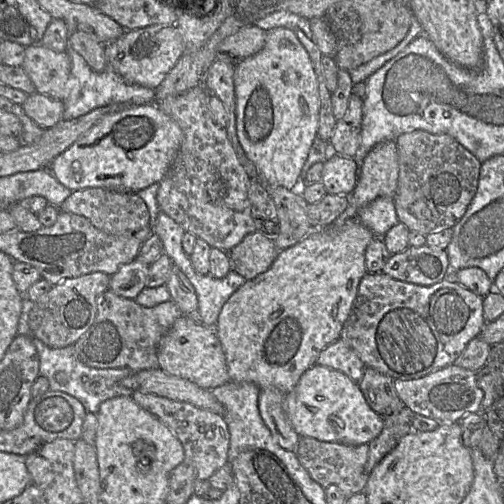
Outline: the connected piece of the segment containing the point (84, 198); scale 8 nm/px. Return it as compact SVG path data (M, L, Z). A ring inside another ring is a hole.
M104 188L72 191L59 206L59 211L83 216L95 228L111 235L132 235L150 226L149 211L145 202L132 192Z

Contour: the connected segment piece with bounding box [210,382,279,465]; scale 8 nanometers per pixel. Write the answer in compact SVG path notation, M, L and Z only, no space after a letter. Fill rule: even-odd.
M228 382L210 390L224 407L223 419L229 431L228 461L235 459L241 452L249 449L276 450L278 442L273 438L270 430L262 420L258 409L258 395L260 388L250 382Z

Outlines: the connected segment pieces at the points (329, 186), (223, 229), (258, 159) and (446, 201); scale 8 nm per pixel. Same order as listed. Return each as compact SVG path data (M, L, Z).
M330 154L324 163L322 182L327 193L350 196L359 178L359 166L354 158Z
M202 83L181 95L163 101L154 101L153 104L178 124L183 134L180 148L166 175L159 182L156 198L161 212L172 218L185 232L190 232L204 240L211 248L228 253L245 236L256 232L248 199L251 179L240 163L226 129L216 124L209 108L209 99L210 93Z
M285 27L268 30L263 49L236 65L234 90L237 138L248 159L254 163L259 180L268 187L300 189L302 168L318 136L320 97L313 62L295 32Z
M414 130L401 134L397 140L399 158L399 181L394 202L398 219L410 231L424 235L453 228L464 216L478 188L481 162L447 134L432 134L424 130Z

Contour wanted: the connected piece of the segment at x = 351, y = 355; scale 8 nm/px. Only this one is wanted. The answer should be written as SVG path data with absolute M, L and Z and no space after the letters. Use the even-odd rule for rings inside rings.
M341 338L323 349L316 363L343 372L357 384L366 368L359 356Z

